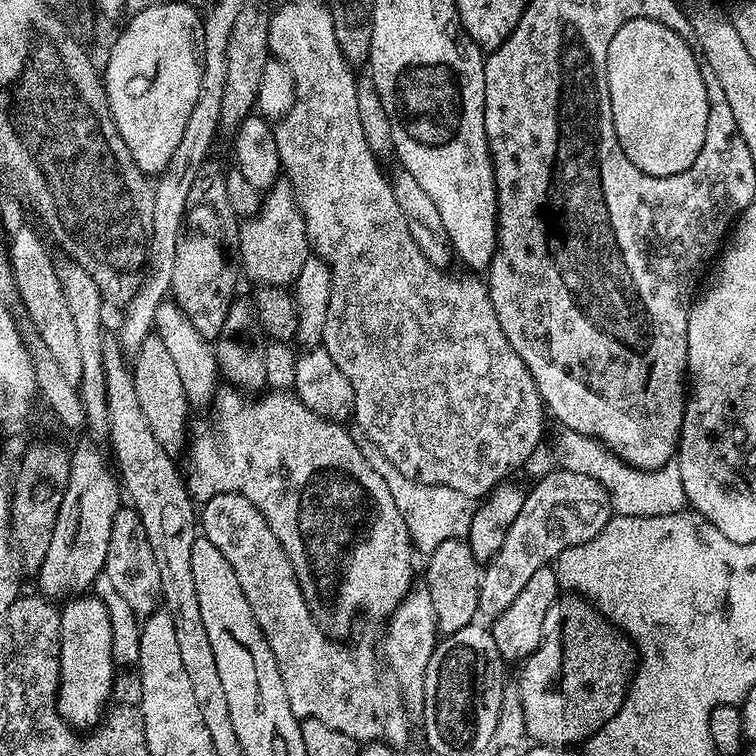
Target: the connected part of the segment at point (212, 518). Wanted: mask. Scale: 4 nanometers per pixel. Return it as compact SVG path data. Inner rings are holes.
M223 492L214 498L210 498L199 509L198 524L202 529L203 539L214 542L214 546L218 546L218 551L222 553L222 558L226 558L226 562L230 562L231 568L234 569L234 574L242 585L242 594L246 594L246 602L250 602L250 610L254 610L254 618L258 622L258 626L262 630L270 650L274 654L274 662L278 666L278 674L282 674L282 686L286 686L286 698L290 698L290 710L294 710L297 720L318 718L318 722L326 722L326 726L330 726L334 730L342 730L342 734L350 734L350 738L354 738L358 742L383 742L392 748L403 749L405 747L404 743L412 736L412 723L415 720L417 723L424 714L426 666L430 662L430 654L435 650L438 643L434 605L430 602L430 594L427 588L423 586L413 587L412 591L401 600L400 605L390 613L390 619L387 621L387 623L389 622L388 633L384 636L384 648L380 648L376 652L376 648L372 644L335 644L331 640L333 637L316 623L316 619L312 616L312 611L308 609L308 603L298 586L298 578L294 574L294 565L290 562L286 550L282 550L278 538L274 536L274 530L270 530L266 518L245 496L241 496L238 492Z

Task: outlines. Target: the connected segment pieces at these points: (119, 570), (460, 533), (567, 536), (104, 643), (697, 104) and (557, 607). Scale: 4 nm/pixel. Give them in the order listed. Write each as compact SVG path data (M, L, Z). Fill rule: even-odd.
M122 506L114 514L110 526L110 548L106 550L106 562L102 573L103 579L108 579L107 587L134 610L137 617L149 616L154 610L154 561L150 542L146 538L146 530L142 526L140 516L131 506Z
M383 458L373 459L372 465L390 486L390 494L394 497L394 503L398 505L398 510L406 522L412 543L419 551L421 548L421 553L433 552L442 540L467 537L472 525L472 516L478 507L473 497L458 490L450 490L450 486L420 484L416 480L408 480L397 468L393 468L389 460Z
M565 468L555 471L527 489L514 526L505 531L502 550L483 565L479 611L488 618L500 616L538 569L551 565L567 548L593 540L614 515L612 499L597 480Z
M76 594L63 601L60 608L60 691L56 693L56 709L73 730L91 730L100 723L112 692L112 635L110 614L99 595Z
M631 19L614 34L606 58L611 117L614 118L619 145L630 162L650 177L672 177L684 173L697 160L708 133L710 102L705 73L697 53L692 52L676 31L671 25L654 19Z
M561 594L550 606L550 610L546 614L546 622L542 622L542 638L540 644L536 647L528 659L523 661L518 677L520 686L520 697L522 698L522 714L526 714L526 730L529 737L536 744L550 744L553 748L563 748L565 746L576 746L576 743L587 741L588 737L593 736L602 725L610 722L610 718L614 718L614 714L618 714L618 710L622 706L624 697L628 694L628 685L630 677L635 673L638 663L638 649L631 640L628 639L625 633L619 631L615 624L600 613L600 609L592 603L591 600L584 599L579 594Z

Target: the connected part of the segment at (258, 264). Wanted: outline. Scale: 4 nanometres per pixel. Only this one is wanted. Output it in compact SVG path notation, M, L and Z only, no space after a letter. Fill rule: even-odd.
M281 178L263 193L260 208L255 216L249 216L241 223L238 260L242 272L260 286L283 288L295 285L302 266L306 266L310 255L308 231L304 216L292 193L292 185Z

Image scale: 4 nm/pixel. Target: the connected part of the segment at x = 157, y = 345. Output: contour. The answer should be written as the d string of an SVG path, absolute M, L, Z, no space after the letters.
M153 334L146 338L146 342L142 342L142 350L138 350L138 354L131 361L130 375L134 382L134 394L138 398L138 406L142 406L146 426L150 426L150 434L158 438L158 446L162 446L169 454L183 453L190 436L190 424L188 428L190 405L172 355L166 351L160 336Z

